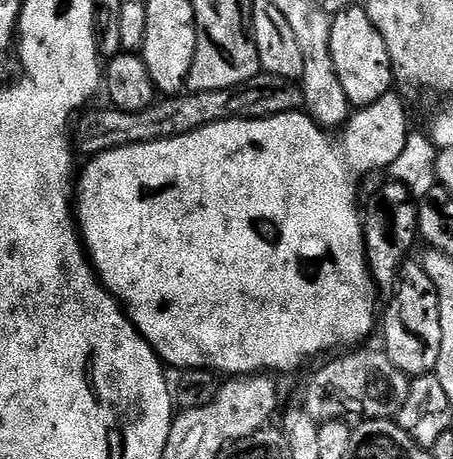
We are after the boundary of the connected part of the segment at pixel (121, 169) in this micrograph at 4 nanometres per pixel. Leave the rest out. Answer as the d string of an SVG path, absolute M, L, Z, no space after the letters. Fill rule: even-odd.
M390 93L381 97L375 104L356 110L351 118L345 124L345 132L347 131L347 163L343 160L341 152L335 148L335 143L330 139L328 132L320 127L310 115L302 110L290 111L289 113L281 113L274 115L268 119L234 119L233 121L221 121L214 123L208 127L197 129L193 133L185 133L178 135L172 139L162 139L161 141L153 141L152 143L138 143L137 145L129 145L121 149L113 149L106 151L100 155L88 158L86 160L87 168L80 170L77 175L77 227L81 232L81 238L84 248L90 258L91 265L95 269L95 274L103 283L103 286L119 300L120 304L125 308L128 319L131 320L133 326L143 334L145 342L151 346L163 360L168 368L179 367L178 369L210 369L216 373L222 373L227 377L242 377L244 375L257 375L260 373L276 373L275 371L295 371L302 365L306 359L311 359L314 355L319 355L322 351L331 351L334 347L343 347L339 349L355 349L360 346L362 339L367 339L371 334L377 331L377 315L375 319L375 299L377 300L377 292L375 284L371 282L371 274L367 268L367 254L365 253L365 245L363 244L363 217L361 214L361 199L359 203L359 195L355 192L355 187L351 184L351 175L347 172L347 167L357 174L363 175L366 171L379 171L382 167L391 167L400 162L403 158L403 150L405 149L406 139L409 134L407 127L407 107L401 100Z

